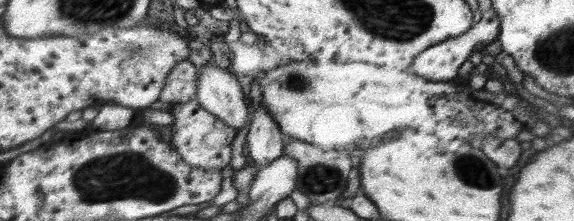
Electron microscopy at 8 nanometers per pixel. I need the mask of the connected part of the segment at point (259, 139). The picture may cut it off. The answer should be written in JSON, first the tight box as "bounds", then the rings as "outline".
{"bounds":[246,104,283,169],"outline":[[[264,104],[254,111],[254,119],[250,123],[246,145],[257,169],[264,168],[283,155],[281,130],[272,118],[272,114],[268,112],[268,108],[264,108]]]}

